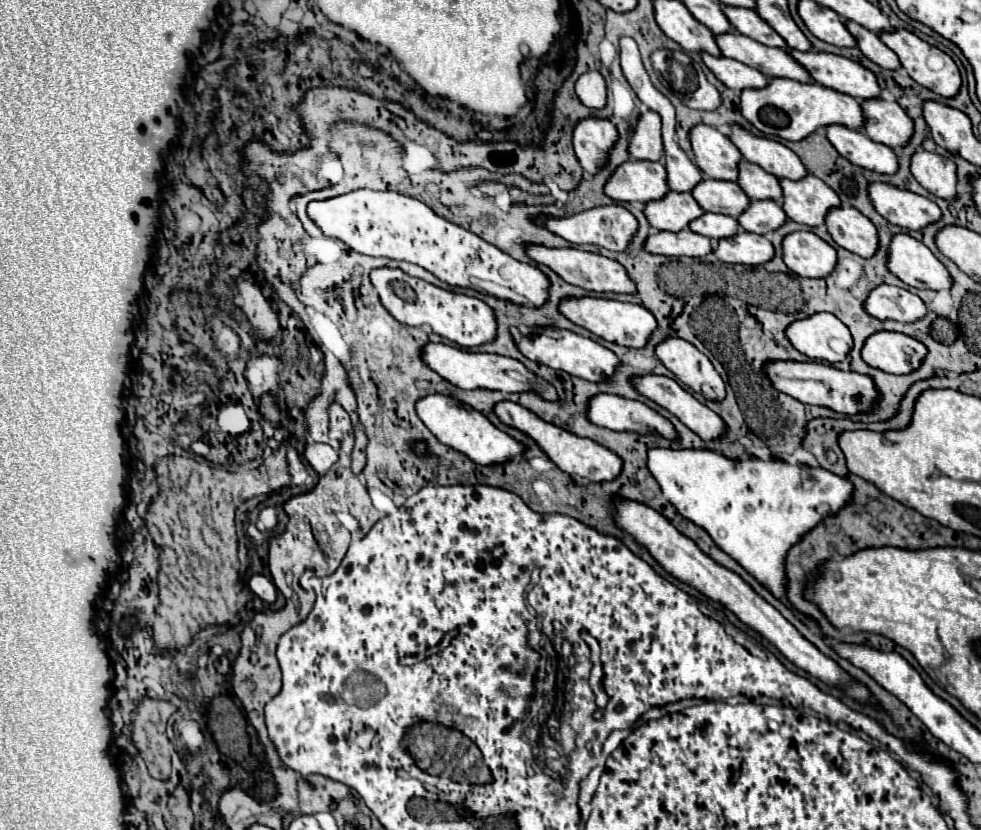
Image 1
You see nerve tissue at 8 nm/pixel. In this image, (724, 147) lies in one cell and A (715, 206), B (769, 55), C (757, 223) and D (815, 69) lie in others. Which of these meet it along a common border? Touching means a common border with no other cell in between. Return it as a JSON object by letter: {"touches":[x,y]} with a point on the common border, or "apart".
{"A":{"touches":[719,179]},"B":"apart","C":"apart","D":"apart"}

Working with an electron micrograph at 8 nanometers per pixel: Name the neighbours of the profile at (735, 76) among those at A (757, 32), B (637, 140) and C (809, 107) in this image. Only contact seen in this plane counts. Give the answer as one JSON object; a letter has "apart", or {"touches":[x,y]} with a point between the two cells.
{"A":"apart","B":"apart","C":{"touches":[755,87]}}

